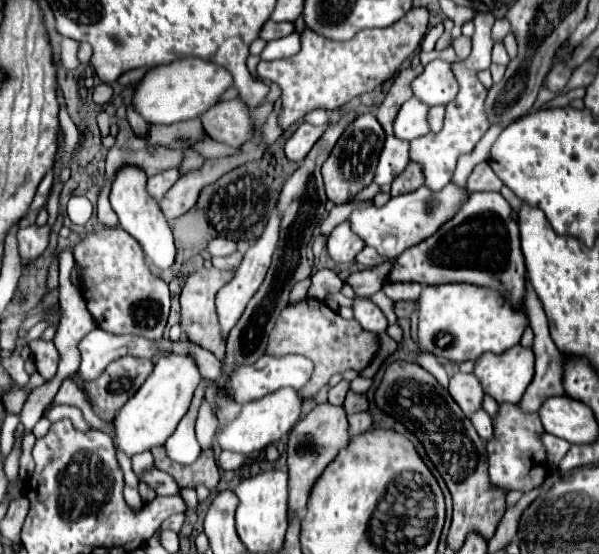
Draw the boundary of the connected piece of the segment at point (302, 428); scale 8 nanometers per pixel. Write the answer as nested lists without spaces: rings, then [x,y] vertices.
[[[327,403],[327,405],[315,407],[305,419],[301,419],[291,429],[289,443],[287,443],[287,467],[289,467],[289,483],[291,483],[289,521],[293,521],[297,517],[297,513],[307,507],[311,489],[313,489],[315,481],[321,477],[323,469],[327,469],[327,465],[331,461],[335,461],[339,451],[349,445],[347,427],[349,427],[347,415],[345,415],[343,407],[333,407]]]

